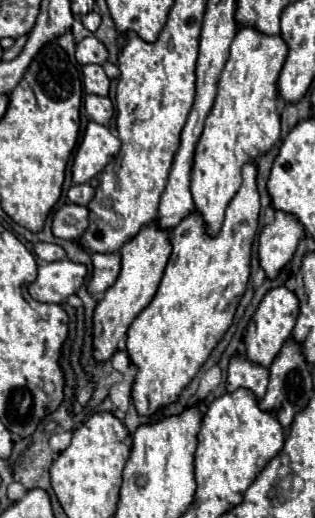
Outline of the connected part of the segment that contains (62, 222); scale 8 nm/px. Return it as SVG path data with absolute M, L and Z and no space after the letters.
M65 203L63 207L59 207L53 213L53 235L59 239L69 239L69 241L77 241L81 237L81 233L87 229L89 221L89 209L75 205L75 203Z

